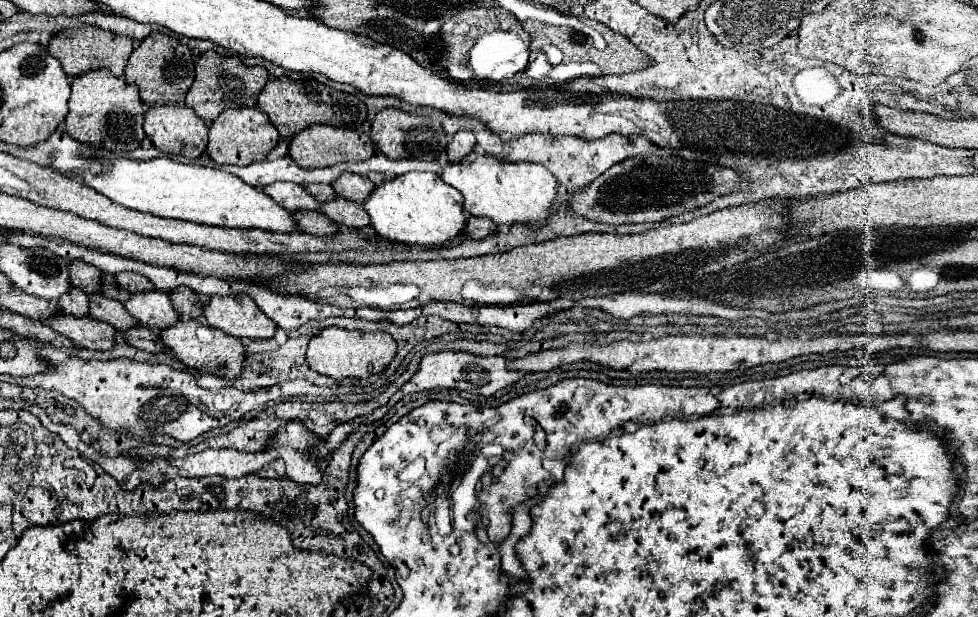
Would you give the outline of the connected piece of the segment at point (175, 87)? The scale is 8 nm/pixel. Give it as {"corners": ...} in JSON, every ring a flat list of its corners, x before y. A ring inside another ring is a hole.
{"corners":[[153,32,149,34,131,54,129,64,125,68,125,82,135,84,141,92,141,102,147,106,159,106,159,104,181,104,187,90,193,82,193,60,191,50,187,44,161,34]]}

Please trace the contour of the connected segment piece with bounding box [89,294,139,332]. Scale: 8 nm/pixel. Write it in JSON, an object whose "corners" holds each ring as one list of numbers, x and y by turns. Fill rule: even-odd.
{"corners":[[89,294,89,308,91,308,91,316,95,320,113,324,115,328,119,328,121,332,139,326,139,320,135,320,135,316,131,316,125,306,117,300,109,300,103,294]]}

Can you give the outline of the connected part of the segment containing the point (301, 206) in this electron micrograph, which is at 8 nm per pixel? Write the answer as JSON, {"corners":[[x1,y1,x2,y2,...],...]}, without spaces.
{"corners":[[275,182,267,188,263,188,263,192,267,196,271,196,277,204,281,204,283,208,297,212,297,210,321,210,321,204,307,192,303,190,303,186,297,184,287,184,287,182]]}

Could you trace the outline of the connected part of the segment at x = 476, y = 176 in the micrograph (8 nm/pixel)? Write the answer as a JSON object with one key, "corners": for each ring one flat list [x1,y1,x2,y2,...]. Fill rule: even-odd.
{"corners":[[471,152,455,164,445,164,443,182,457,188,465,198,465,212,479,218,489,218,495,224,525,224,543,228,551,218,551,206,557,198,557,178,543,166,521,162,511,164,493,156,479,156]]}

